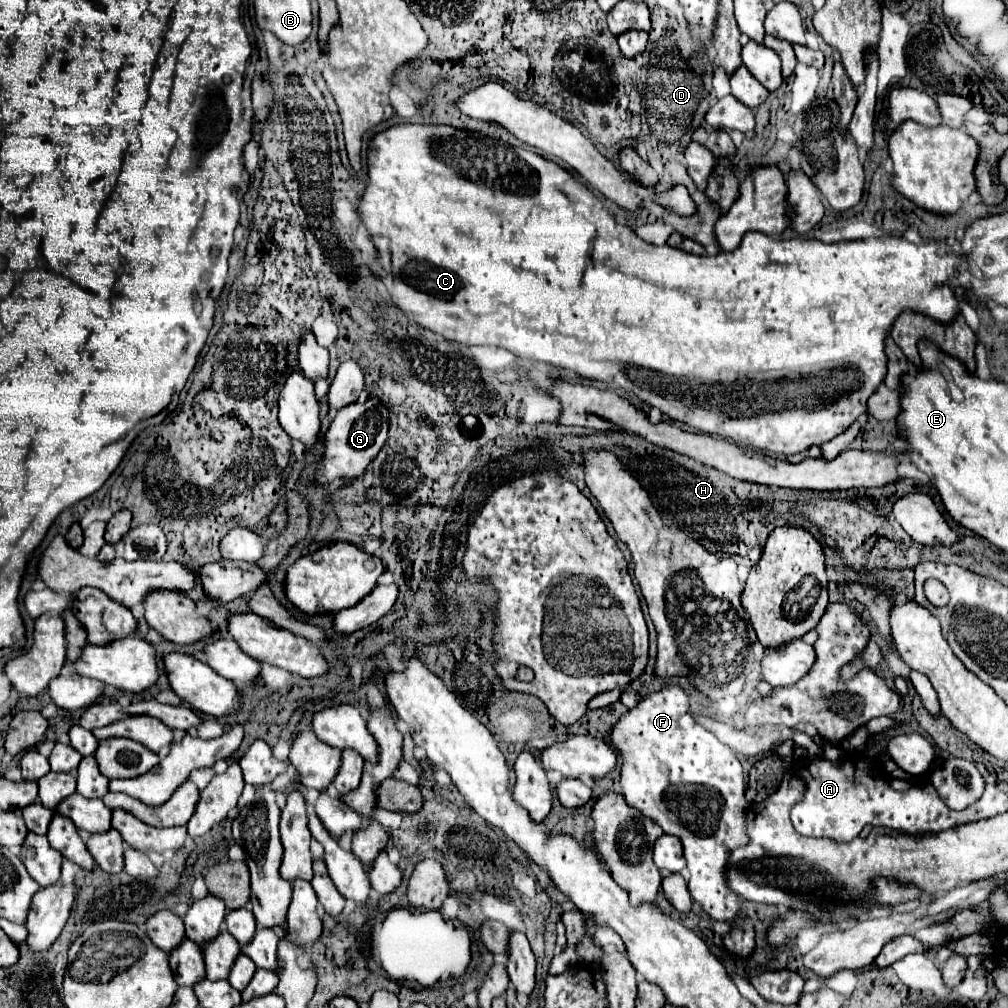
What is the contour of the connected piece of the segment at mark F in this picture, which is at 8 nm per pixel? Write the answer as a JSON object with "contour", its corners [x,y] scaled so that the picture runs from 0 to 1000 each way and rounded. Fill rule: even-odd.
{"contour":[[[662,678],[656,686],[642,689],[630,703],[624,703],[624,707],[608,721],[606,733],[618,753],[616,781],[622,799],[634,803],[638,811],[646,813],[660,826],[676,832],[684,864],[682,878],[688,894],[693,896],[705,912],[729,916],[735,906],[735,890],[721,880],[721,852],[729,840],[737,840],[737,836],[741,836],[741,779],[737,761],[729,747],[688,713],[682,689],[672,678]]]}

